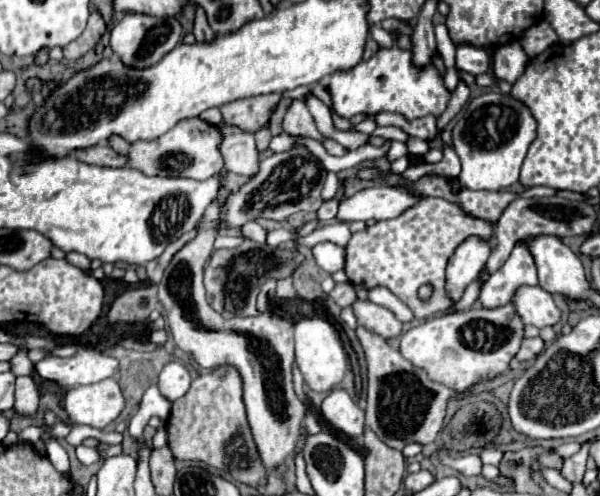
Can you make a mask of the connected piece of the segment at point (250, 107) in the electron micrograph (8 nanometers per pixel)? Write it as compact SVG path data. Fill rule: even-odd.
M282 93L270 95L256 95L246 99L236 99L228 105L220 107L220 113L226 123L238 125L244 131L258 131L262 129L272 113L272 107L282 99Z

